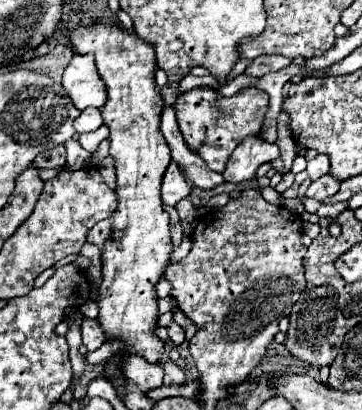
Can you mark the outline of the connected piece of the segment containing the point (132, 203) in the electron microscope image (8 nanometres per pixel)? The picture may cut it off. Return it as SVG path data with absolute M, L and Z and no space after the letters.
M95 22L91 26L79 26L69 32L69 46L75 54L95 54L98 72L107 84L109 100L101 108L103 120L111 130L111 156L117 168L117 198L119 206L113 212L113 234L103 246L103 282L99 286L99 324L109 338L117 338L129 344L129 350L121 354L139 354L147 362L159 362L163 354L163 342L157 338L157 292L155 284L163 278L169 254L173 250L169 240L169 216L163 210L163 200L159 196L159 188L163 182L163 172L171 164L171 152L163 134L159 132L159 112L163 112L163 98L157 92L155 70L157 58L153 46L141 40L135 32L125 30L113 22Z

